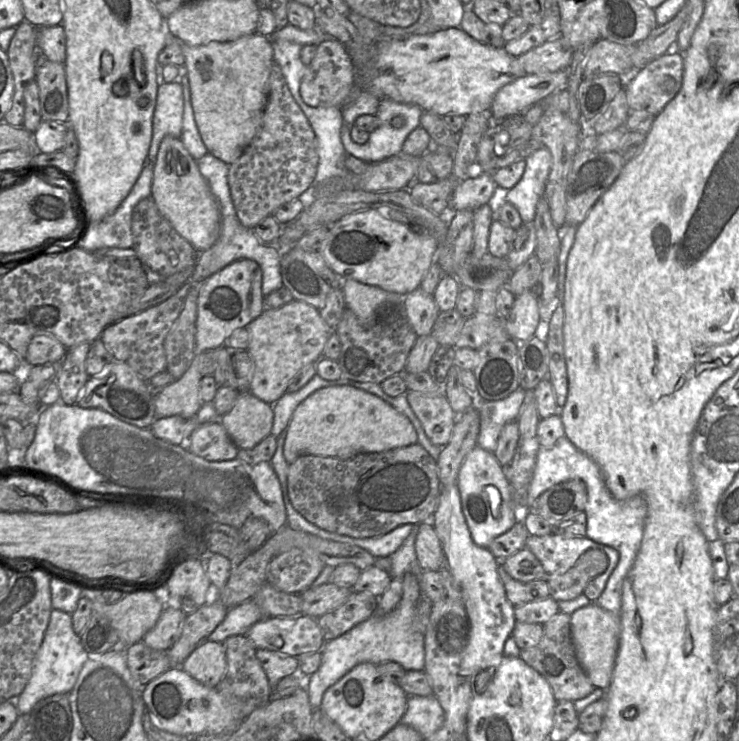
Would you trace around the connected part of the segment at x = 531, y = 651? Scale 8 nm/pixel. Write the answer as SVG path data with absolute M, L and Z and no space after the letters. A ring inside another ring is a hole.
M557 612L547 622L542 624L543 635L540 642L530 648L522 649L520 657L550 684L557 701L572 702L589 695L596 687L582 668L576 656L570 628L571 615Z

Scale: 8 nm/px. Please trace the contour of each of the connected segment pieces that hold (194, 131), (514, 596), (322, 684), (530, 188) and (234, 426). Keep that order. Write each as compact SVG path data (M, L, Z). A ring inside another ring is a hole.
M184 69L182 70L182 74L179 80L174 82L180 82L183 86L184 113L182 120L182 134L180 139L191 156L195 160L198 160L209 152L201 138L195 121L193 106L191 102L189 78Z
M503 566L498 567L498 574L504 586L506 597L514 607L550 596L550 588L545 579L520 582L513 579Z
M402 598L391 613L375 612L369 619L357 624L343 635L325 642L321 650L320 667L306 678L309 702L314 709L320 708L326 690L360 663L369 662L380 665L393 661L403 666L406 671L425 669L424 635L413 631L416 603Z
M543 147L530 154L520 181L505 192L505 201L519 212L523 223L533 222L538 201L544 196L546 181L552 167L550 151Z
M250 391L239 392L234 407L220 417L239 449L251 449L271 434L274 422L272 406Z

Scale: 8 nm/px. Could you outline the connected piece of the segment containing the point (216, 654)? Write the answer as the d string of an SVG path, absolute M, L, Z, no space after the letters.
M204 641L180 667L201 684L217 688L227 670L224 643Z

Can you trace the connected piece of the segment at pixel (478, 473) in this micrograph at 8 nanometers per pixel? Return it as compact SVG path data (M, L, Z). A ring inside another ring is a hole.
M478 445L474 447L467 454L460 468L457 487L461 497L463 515L472 540L478 546L488 549L494 538L507 532L517 521L524 523L528 509L516 504L506 471L499 464L494 453Z

